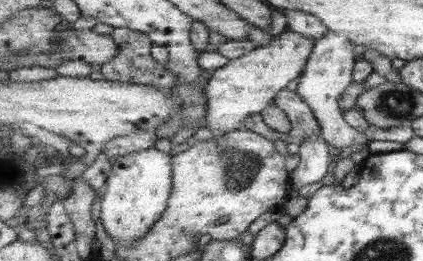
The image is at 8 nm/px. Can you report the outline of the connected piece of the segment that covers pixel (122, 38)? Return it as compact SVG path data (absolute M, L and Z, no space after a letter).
M114 27L110 33L119 44L119 53L114 60L101 65L103 78L109 81L131 82L134 84L145 84L161 89L168 89L178 84L178 79L172 74L171 70L152 56L152 46L155 42L143 32L130 30L129 28Z

